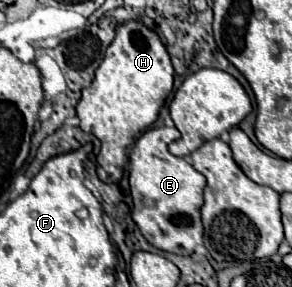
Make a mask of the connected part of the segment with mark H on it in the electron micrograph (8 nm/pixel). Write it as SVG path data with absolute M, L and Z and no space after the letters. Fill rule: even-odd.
M137 20L121 24L101 66L95 72L93 84L83 90L83 96L77 104L81 130L91 130L91 134L101 142L101 152L97 156L97 174L101 182L111 184L121 180L129 146L135 142L137 134L157 120L159 110L171 90L173 66L159 36Z

